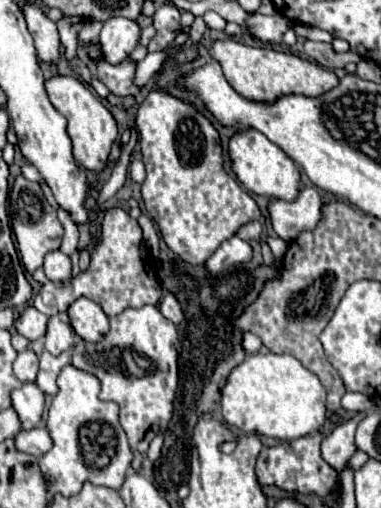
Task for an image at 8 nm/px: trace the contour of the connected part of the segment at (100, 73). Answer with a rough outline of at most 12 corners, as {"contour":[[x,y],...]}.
{"contour":[[97,40],[83,46],[97,78],[115,96],[137,96],[137,62],[105,62]]}

